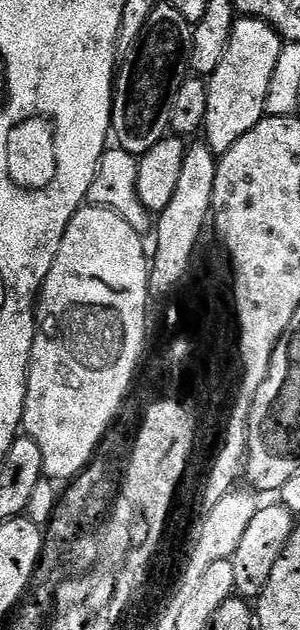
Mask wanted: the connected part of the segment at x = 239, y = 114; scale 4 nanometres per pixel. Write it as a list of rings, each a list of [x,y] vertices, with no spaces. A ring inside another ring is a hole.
[[[241,16],[234,21],[222,60],[207,80],[203,140],[214,154],[231,150],[231,146],[235,146],[235,142],[239,142],[239,138],[243,138],[243,134],[251,131],[266,115],[267,90],[282,47],[280,34],[266,20]]]

